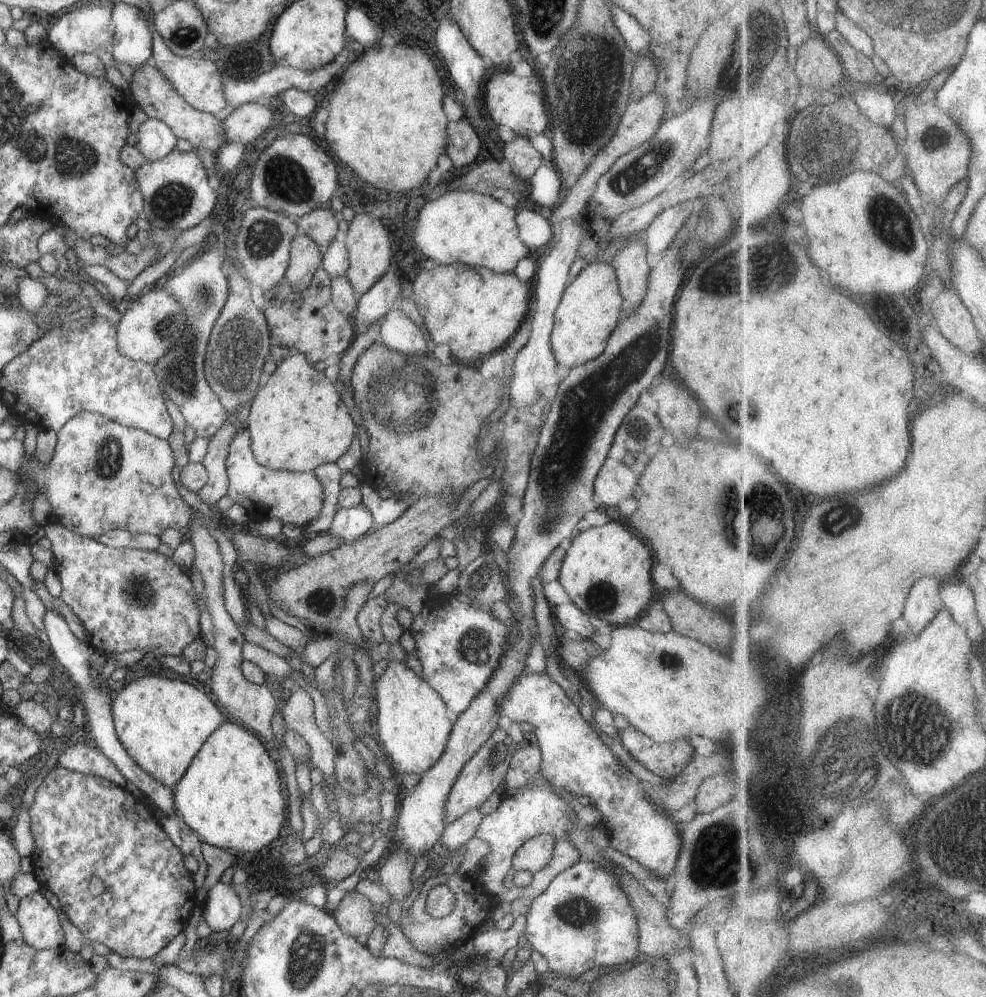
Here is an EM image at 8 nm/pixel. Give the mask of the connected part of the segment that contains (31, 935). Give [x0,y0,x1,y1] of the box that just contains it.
[15,891,65,950]

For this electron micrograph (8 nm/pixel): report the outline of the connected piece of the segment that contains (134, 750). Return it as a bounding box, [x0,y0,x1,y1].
[111,676,223,789]

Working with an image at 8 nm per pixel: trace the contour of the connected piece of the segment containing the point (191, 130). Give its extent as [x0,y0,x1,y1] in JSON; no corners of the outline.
[130,64,228,156]

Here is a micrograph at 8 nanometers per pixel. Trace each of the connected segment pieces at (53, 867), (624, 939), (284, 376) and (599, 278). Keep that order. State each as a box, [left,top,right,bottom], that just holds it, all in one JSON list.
[[29,766,195,958],[524,860,639,981],[247,353,357,473],[551,262,624,369]]

